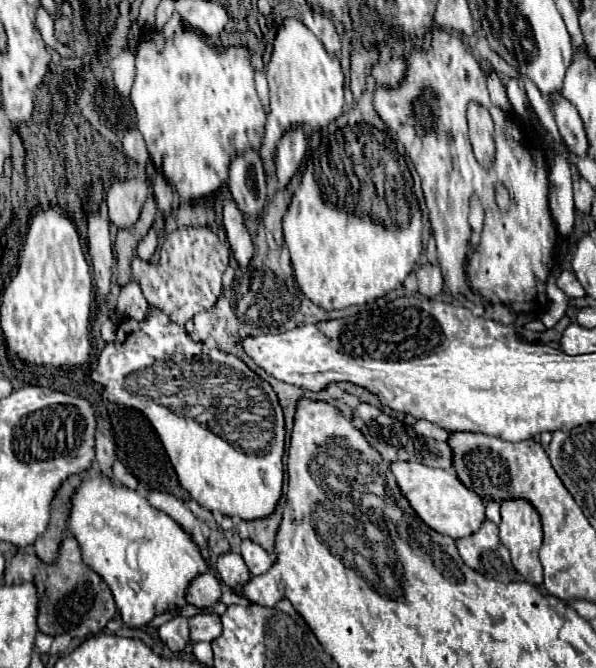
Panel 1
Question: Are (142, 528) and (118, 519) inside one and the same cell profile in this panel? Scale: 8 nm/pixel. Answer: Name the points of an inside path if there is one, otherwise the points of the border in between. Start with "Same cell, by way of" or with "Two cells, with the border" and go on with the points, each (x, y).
Same cell, by way of (140, 530)

